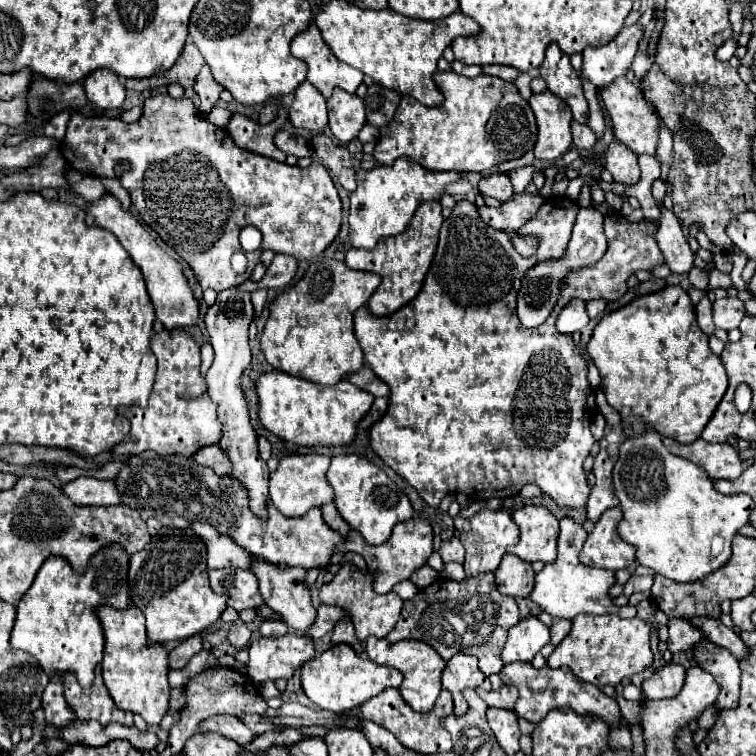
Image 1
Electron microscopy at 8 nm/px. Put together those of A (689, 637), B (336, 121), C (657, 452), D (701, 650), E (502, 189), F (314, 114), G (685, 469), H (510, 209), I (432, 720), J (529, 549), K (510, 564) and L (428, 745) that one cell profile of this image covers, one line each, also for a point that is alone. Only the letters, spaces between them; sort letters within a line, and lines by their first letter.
A
B
C G
D
E
F
H
I L
J
K

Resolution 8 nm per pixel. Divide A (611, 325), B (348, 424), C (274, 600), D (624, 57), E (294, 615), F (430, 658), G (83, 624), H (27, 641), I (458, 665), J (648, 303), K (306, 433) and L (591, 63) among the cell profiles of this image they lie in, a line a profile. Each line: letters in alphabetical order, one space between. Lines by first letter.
A J
B K
C E
D L
F
G H
I

